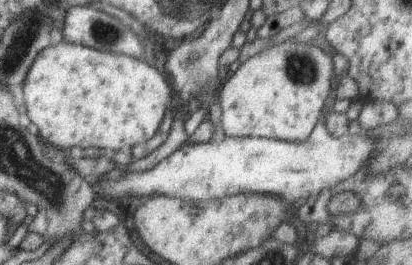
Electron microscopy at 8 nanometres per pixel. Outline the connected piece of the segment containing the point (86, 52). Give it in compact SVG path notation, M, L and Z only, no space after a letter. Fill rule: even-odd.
M61 41L58 43L52 43L49 47L46 47L39 55L34 59L34 62L30 65L26 76L24 77L23 93L25 100L25 107L27 107L27 113L29 113L29 121L33 125L39 127L39 137L53 143L55 147L59 149L71 149L71 147L93 148L93 149L105 149L110 154L116 153L119 150L130 152L130 150L137 145L145 144L150 141L155 135L155 132L159 129L161 122L163 121L165 112L169 109L171 99L173 95L172 87L168 76L164 73L162 68L153 67L148 64L148 60L138 60L131 56L119 55L113 52L99 51L93 48L82 46L81 44L74 44L71 42Z

